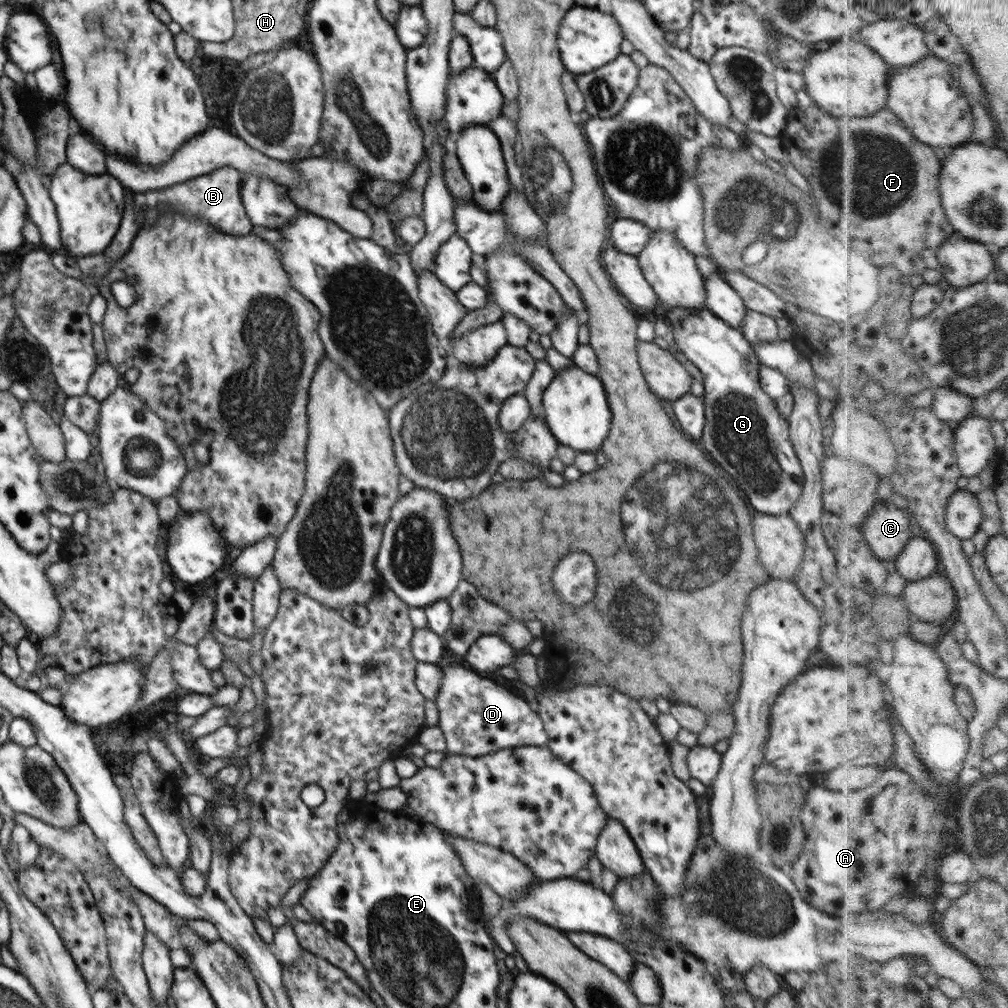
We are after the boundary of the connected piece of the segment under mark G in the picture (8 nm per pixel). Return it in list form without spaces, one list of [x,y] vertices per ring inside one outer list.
[[[672,307],[668,309],[667,321],[672,332],[673,348],[681,350],[704,377],[705,393],[702,399],[706,421],[700,439],[706,448],[705,452],[722,471],[735,480],[756,511],[771,515],[790,514],[802,492],[804,473],[790,440],[786,418],[780,414],[776,401],[762,390],[759,381],[760,364],[753,345],[743,337],[740,328],[731,327],[708,309]]]

